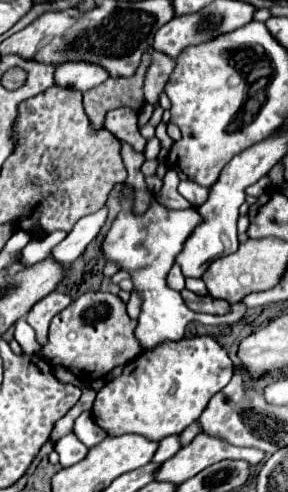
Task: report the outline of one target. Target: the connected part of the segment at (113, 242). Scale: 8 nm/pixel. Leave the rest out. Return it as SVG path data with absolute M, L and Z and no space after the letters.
M126 186L122 188L122 210L112 222L110 232L106 234L102 242L102 254L108 262L114 262L120 266L120 270L126 270L130 274L130 280L134 282L134 292L142 298L142 312L136 326L136 338L140 340L144 350L150 350L152 346L164 342L164 340L180 340L186 332L186 326L190 322L199 319L204 325L231 325L244 317L246 306L242 302L231 305L231 311L224 316L214 316L192 312L186 304L180 292L166 286L166 276L170 268L174 266L174 258L180 252L184 240L194 230L196 224L200 224L200 214L196 208L188 210L172 210L162 206L156 198L150 200L150 206L144 214L134 214L134 188Z

